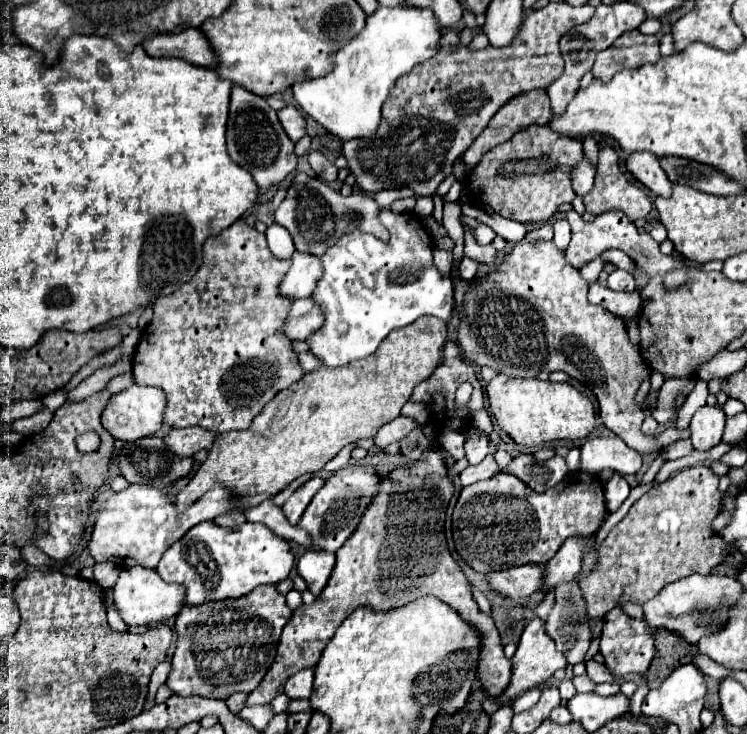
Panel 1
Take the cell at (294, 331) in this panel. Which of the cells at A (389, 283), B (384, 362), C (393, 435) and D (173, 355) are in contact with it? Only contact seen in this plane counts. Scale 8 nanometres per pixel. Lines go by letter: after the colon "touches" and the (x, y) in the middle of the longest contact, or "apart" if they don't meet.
A: touches (320, 312)
B: apart
C: apart
D: touches (283, 322)

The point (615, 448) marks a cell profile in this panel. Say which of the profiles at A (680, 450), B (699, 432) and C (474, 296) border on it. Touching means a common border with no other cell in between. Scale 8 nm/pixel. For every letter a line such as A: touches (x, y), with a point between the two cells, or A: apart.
A: apart
B: apart
C: touches (626, 443)

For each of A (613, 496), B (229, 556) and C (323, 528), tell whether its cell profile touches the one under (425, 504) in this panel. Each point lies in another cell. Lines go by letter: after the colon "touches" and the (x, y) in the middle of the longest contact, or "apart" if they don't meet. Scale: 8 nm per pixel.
A: apart
B: apart
C: touches (361, 514)

